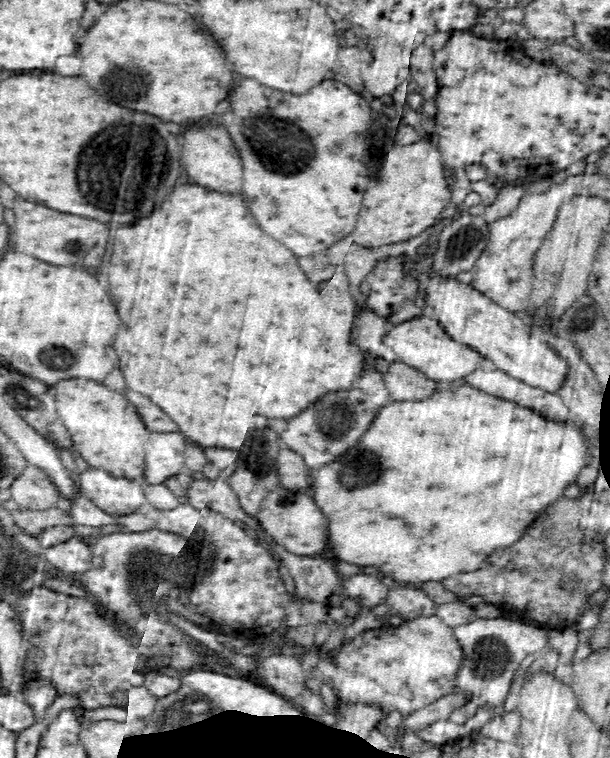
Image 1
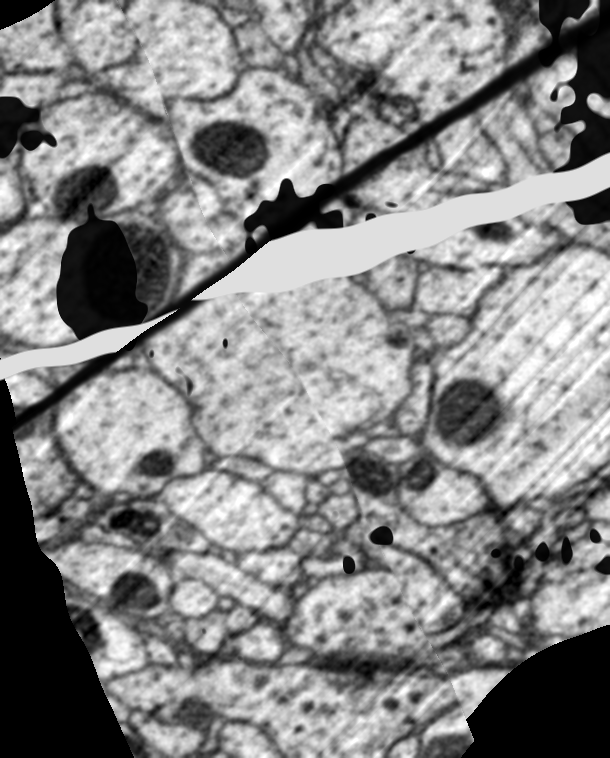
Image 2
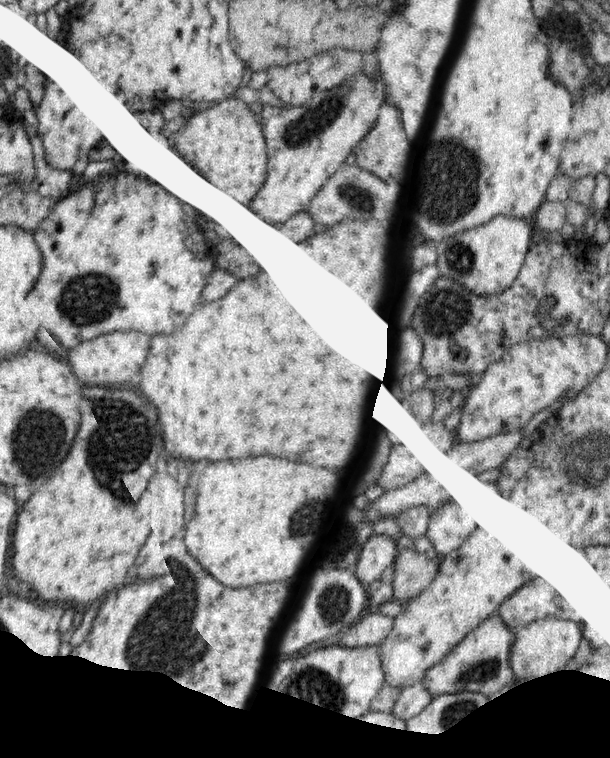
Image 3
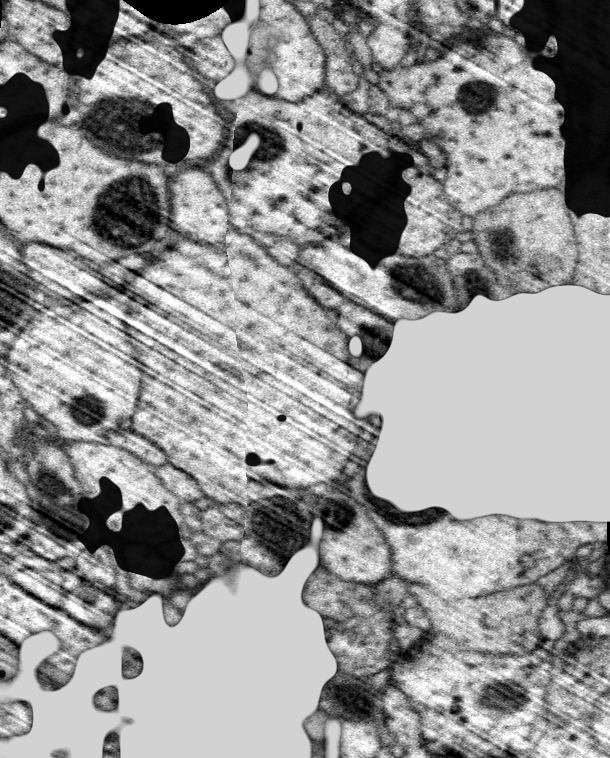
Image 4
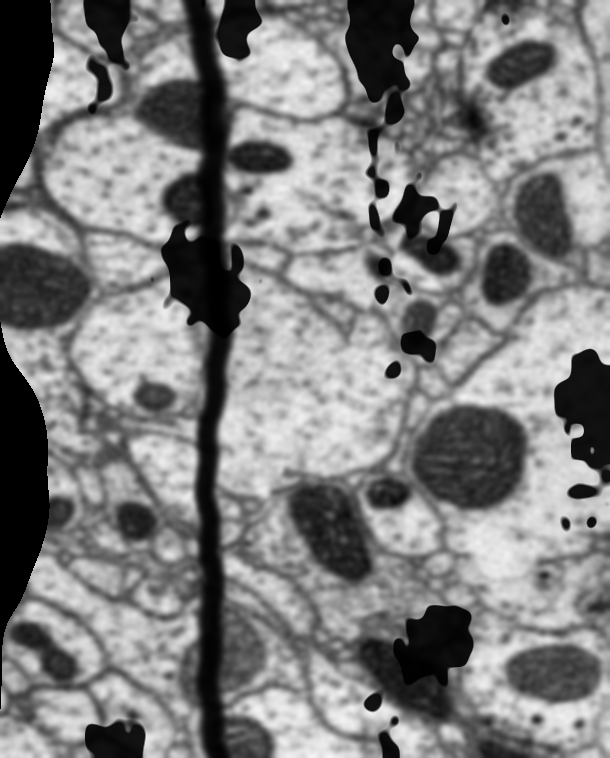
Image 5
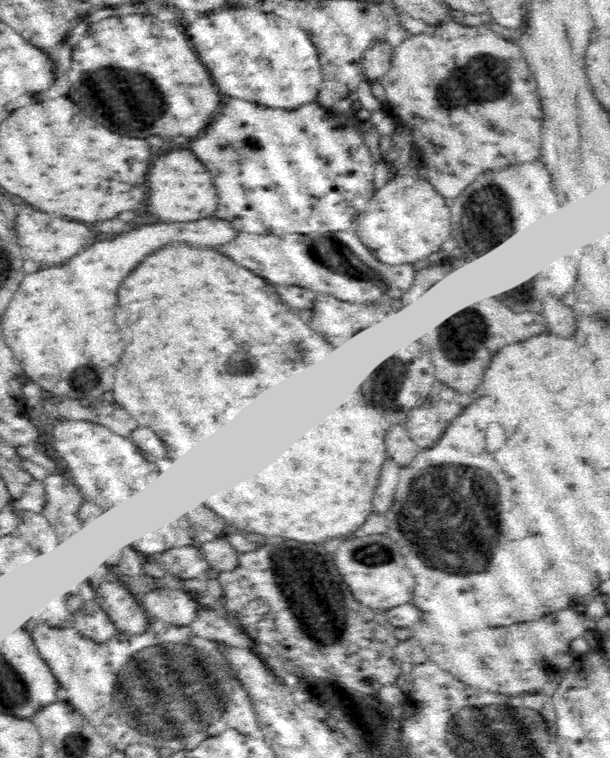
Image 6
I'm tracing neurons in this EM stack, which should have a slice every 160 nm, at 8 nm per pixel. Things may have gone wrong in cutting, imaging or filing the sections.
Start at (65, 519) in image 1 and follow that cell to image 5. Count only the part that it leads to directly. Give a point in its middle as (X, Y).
(105, 577)

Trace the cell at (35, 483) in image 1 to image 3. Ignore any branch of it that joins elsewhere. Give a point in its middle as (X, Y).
(379, 554)

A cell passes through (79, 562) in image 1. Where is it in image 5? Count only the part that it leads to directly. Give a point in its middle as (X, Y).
(158, 598)

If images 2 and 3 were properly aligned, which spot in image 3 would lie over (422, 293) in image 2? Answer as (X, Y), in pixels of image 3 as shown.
(374, 175)

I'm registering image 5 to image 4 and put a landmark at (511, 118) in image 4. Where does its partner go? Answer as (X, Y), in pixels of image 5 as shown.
(551, 93)

